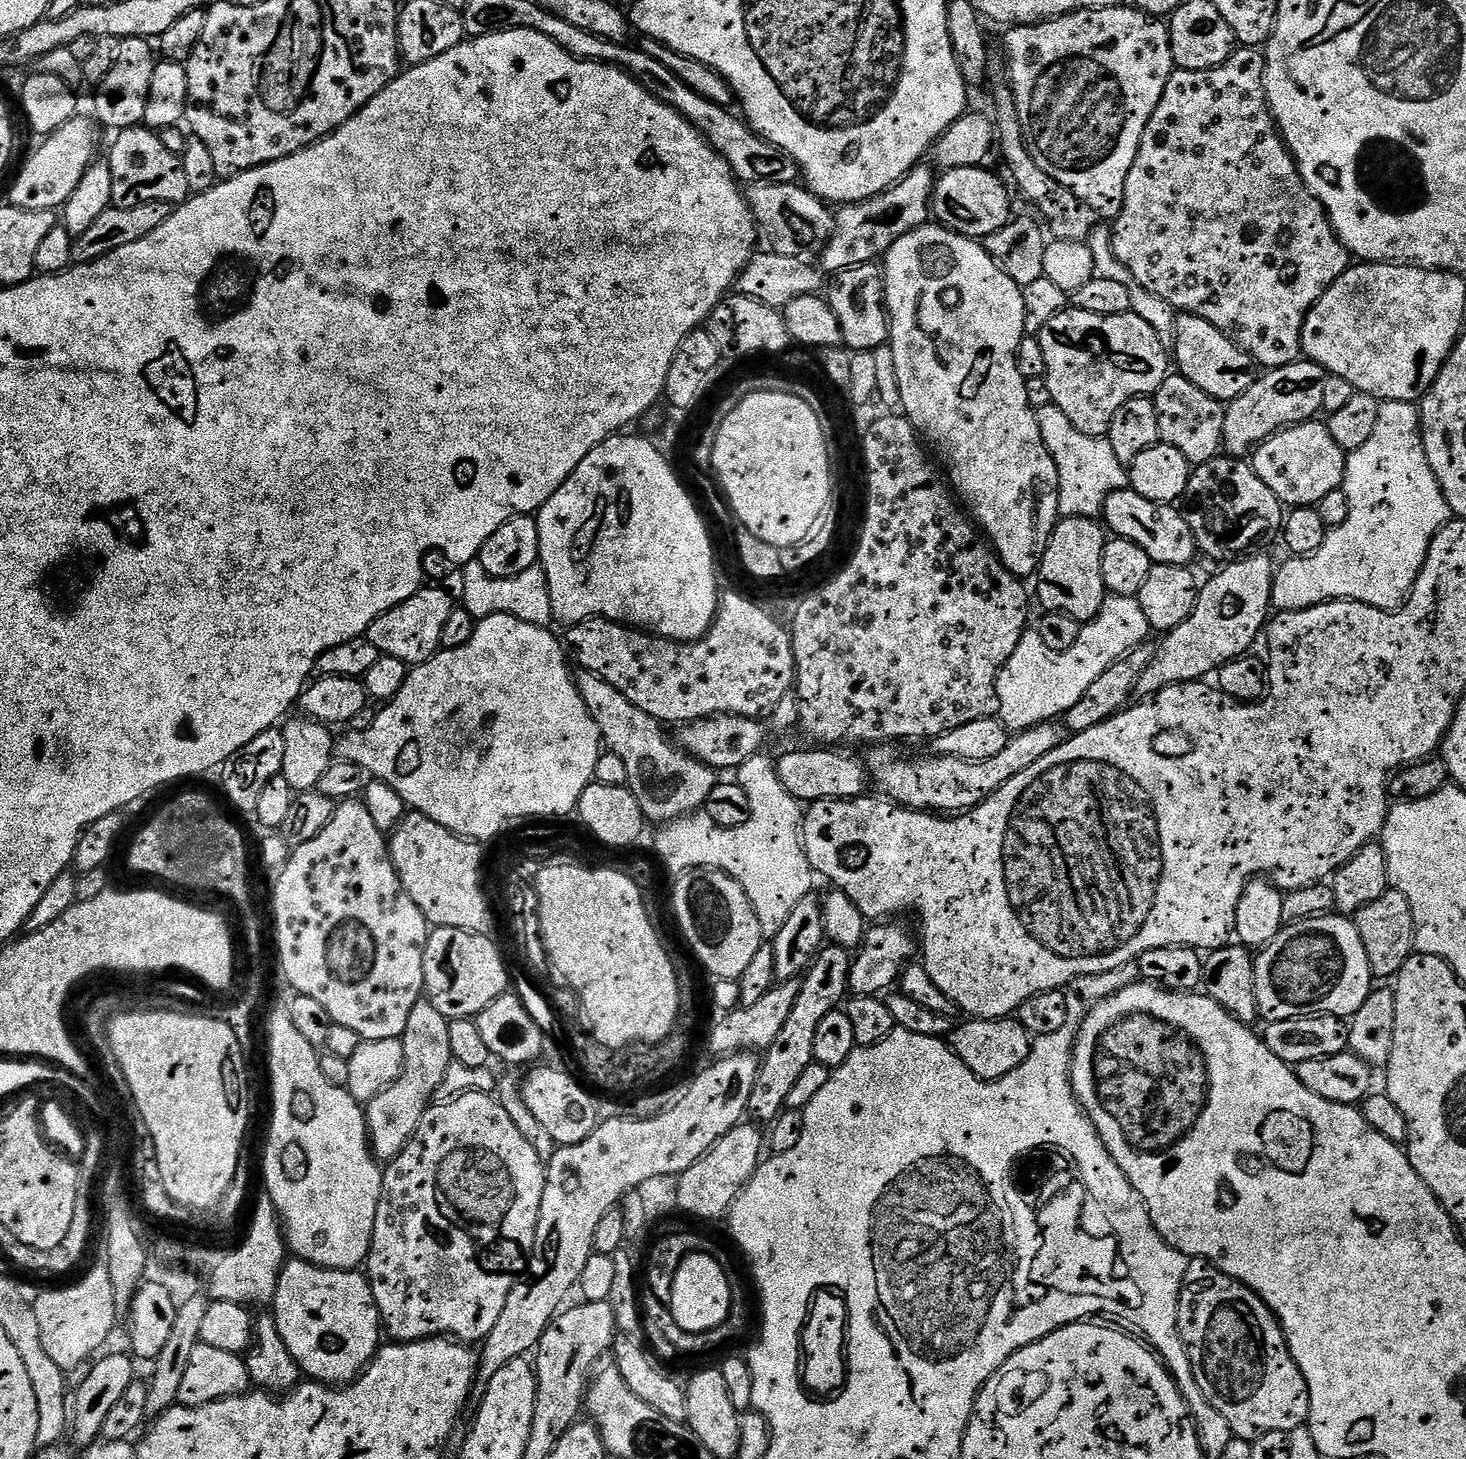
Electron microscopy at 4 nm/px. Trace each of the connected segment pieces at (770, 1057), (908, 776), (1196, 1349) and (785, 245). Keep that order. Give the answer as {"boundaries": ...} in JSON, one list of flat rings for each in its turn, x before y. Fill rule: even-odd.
{"boundaries":[[[825,946,820,949,815,960,804,972,800,980,798,1002,794,1002,794,1010,790,1010,790,1018,786,1018,786,1026,782,1026,778,1038,774,1038,772,1045,763,1053,758,1078,754,1082,754,1094,750,1094,748,1103,748,1116,753,1121,771,1122,785,1111,790,1090,793,1089,798,1078,805,1073,806,1068,814,1062,812,1058,814,1030,818,1030,822,1018,826,1018,826,1014,837,1011,849,995,848,976,852,964,853,957,849,949]],[[1049,722,1037,724,1035,728,1027,728,1025,732,1009,735,1006,746,994,758,967,760,957,756,938,756,927,754,915,760,912,756,903,756,897,745,892,742,881,742,869,747,866,771,873,785,877,784,879,791,887,799,905,808,915,808,918,812,933,814,963,814,971,808,976,808,986,798,990,798,1010,778,1022,774,1034,762,1046,758,1050,750,1064,743,1066,732,1059,723]],[[1193,1259,1180,1292,1178,1330,1194,1366,1194,1378,1198,1386,1202,1386,1202,1394,1206,1394,1210,1406,1226,1418,1235,1439,1251,1442,1262,1438,1262,1434,1290,1434,1295,1428,1307,1425,1310,1394,1306,1378,1290,1354,1279,1320,1258,1293,1251,1292,1245,1284,1239,1284,1209,1261]],[[749,184,746,199,756,221,756,230,767,251,803,257,804,252,819,250,830,238,834,212,825,201,809,192,807,187,794,184]]]}

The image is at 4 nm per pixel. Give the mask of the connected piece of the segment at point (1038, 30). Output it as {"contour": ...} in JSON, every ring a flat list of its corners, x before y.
{"contour":[[1121,6,1118,8,1095,8,1094,10,1078,10,1067,12,1064,16,1056,16,1052,20,1042,20,1039,24,1017,24,1009,27,1004,36,1004,48,1008,51,1008,69,1006,75,1008,83,1012,85,1012,93,1021,114,1026,114,1026,139,1028,149,1050,174,1062,186,1069,188,1086,206,1090,206,1097,217,1115,218,1119,216,1124,201,1126,178,1130,174,1130,166,1134,166,1134,158,1138,158,1138,146,1142,142,1142,134,1146,130,1146,122,1150,122,1150,114,1158,110,1158,102,1162,102,1162,90,1166,90,1166,82,1170,82,1174,65,1172,62,1172,47,1167,23,1159,16,1149,16,1135,6]]}

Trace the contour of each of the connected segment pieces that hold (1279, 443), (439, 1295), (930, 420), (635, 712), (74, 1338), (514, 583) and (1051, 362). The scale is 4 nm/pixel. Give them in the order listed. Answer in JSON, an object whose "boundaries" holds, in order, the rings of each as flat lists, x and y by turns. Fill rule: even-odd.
{"boundaries":[[[1320,423,1320,424,1316,424],[1327,423,1293,424,1276,432,1269,440,1256,445,1250,456,1252,469,1274,490,1280,503,1289,509,1311,508,1322,502,1326,494,1338,490,1344,483,1346,454,1330,438]],[[464,1090,461,1096,448,1100,445,1104,433,1103,422,1114,422,1122,418,1122,418,1130,412,1141,393,1160,387,1161,383,1169,384,1185,378,1202,378,1214,374,1218,372,1241,366,1261,368,1284,374,1294,374,1302,380,1311,382,1328,388,1332,393,1341,409,1344,415,1340,444,1338,451,1334,460,1342,483,1342,487,1340,490,1330,502,1318,502,1309,506,1306,506,1298,516,1285,517,1279,523,1277,528,1270,528,1262,534,1250,534,1238,538,1230,538,1218,542,1210,542,1190,546,1186,546,1162,538,1158,538,1150,526,1142,525,1136,514,1126,510,1114,506,1114,495,1095,488,1092]],[[935,222,923,224,921,228,910,230,910,234,898,238,898,242,894,242,894,246,890,246,888,253,882,257,882,271,884,274,884,305,888,308,888,338,894,352,894,367,898,373,898,388,901,391,899,407,902,409,903,415,907,416,908,421,914,425,917,433,929,445,932,443,936,447,936,452,940,455,941,460,939,463,942,468,942,463,944,463,943,471,946,473,955,495,961,501,968,500,967,511,974,517,975,523,986,533,987,539,996,549,996,554,1006,566,1006,570,1010,570,1021,578,1035,577,1036,573,1040,571,1040,563,1046,554,1048,540,1052,537,1052,531,1056,529,1061,514,1058,506,1058,494,1060,493,1058,466,1054,466,1054,458,1050,454,1046,442,1042,442,1042,430,1038,430,1033,405,1028,405,1029,385,1022,378,1016,361,1016,351,1022,338,1026,335,1024,290,1014,282,1014,278,1010,278,1010,274,1006,274,997,266,994,258,986,251,981,241,971,240,969,236,951,232,943,224]],[[580,670,574,679,582,694,582,702,586,702,598,726,603,747,626,762,626,786,634,798,638,798,645,821,667,822,701,811,710,798,710,790,714,790,718,782,717,769,694,759,673,741,672,745,659,720,646,714,646,710,638,710,634,702,622,698,622,694,605,680,600,680,598,674]],[[104,1266,86,1273,69,1288,56,1288,53,1292,42,1293,34,1300,34,1307,38,1330,42,1330,42,1346,46,1346,46,1354,50,1354,54,1363,65,1370,76,1368,79,1364,87,1365,101,1351,99,1348,107,1342,118,1319,114,1286]],[[474,559,471,560,469,564,463,565,462,571,464,573,464,586,459,599,462,601,462,608,465,608,465,610,473,616,473,621,479,622,485,620,488,616,493,616,494,614,510,614,514,618,522,618,522,622,530,622,534,626,542,626,543,628,548,628,549,625,553,623,552,611,550,610,550,586,546,582,546,574,544,573,543,568,537,566,530,570,522,570,522,574,514,574,514,578,494,578,490,574,486,574,486,570,482,570,479,559]],[[1069,306,1065,308,1063,312,1054,314,1054,318,1050,318,1050,322,1046,322,1046,326,1042,326,1038,329,1038,335,1040,337,1040,345,1042,346,1042,354,1046,354,1047,399,1051,401,1051,403,1056,404,1058,410,1062,410,1062,414,1066,414,1066,418,1070,418,1070,422,1074,422,1074,426,1078,426,1078,430,1082,430,1082,434,1107,437,1108,431,1110,430,1110,422,1114,418,1114,414,1118,414,1118,406,1130,402,1130,398,1152,396,1158,390,1158,386,1162,386,1162,382,1170,374,1169,349,1158,338,1154,326,1149,326,1148,323,1142,322,1142,318,1138,318,1132,311,1126,314,1103,316,1102,314,1090,314,1081,308]]]}

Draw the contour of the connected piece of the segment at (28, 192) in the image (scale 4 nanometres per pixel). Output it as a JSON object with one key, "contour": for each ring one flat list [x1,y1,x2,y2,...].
{"contour":[[77,118,66,122,56,132,51,132,43,141,44,144,24,165,8,192,7,199,22,210,60,210,74,194,78,182,82,182,82,174,97,159,96,128,91,119]]}

